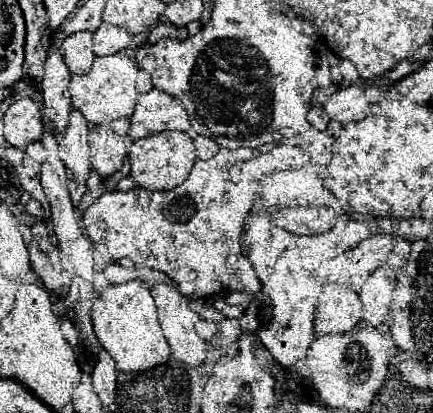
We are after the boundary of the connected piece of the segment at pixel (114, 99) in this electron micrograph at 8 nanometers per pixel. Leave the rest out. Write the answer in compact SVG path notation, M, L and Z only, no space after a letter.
M113 53L107 57L97 57L91 71L85 75L73 75L71 81L71 101L73 107L79 109L91 123L109 123L117 117L131 117L133 107L137 103L139 91L135 89L137 69L131 59L121 53Z

